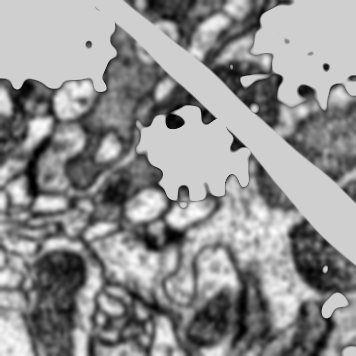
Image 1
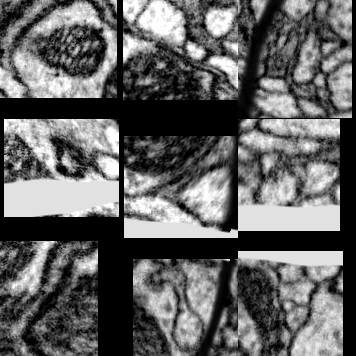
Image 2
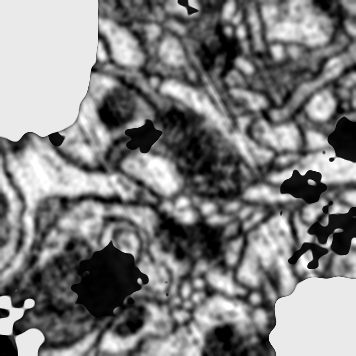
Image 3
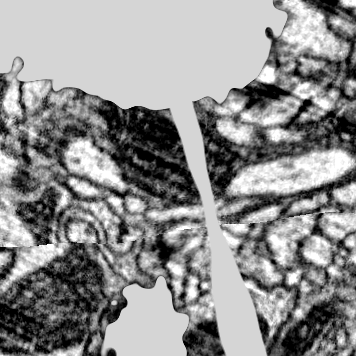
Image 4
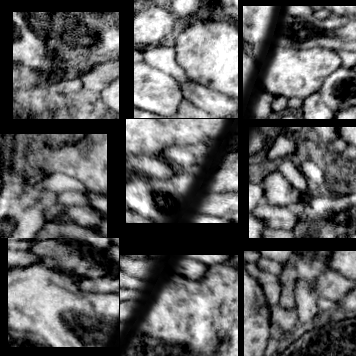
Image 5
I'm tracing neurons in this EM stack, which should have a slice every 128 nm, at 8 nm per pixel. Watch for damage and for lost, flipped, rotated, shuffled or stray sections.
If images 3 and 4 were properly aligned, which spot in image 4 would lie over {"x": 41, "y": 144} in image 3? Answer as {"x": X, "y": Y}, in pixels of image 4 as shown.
{"x": 7, "y": 150}

